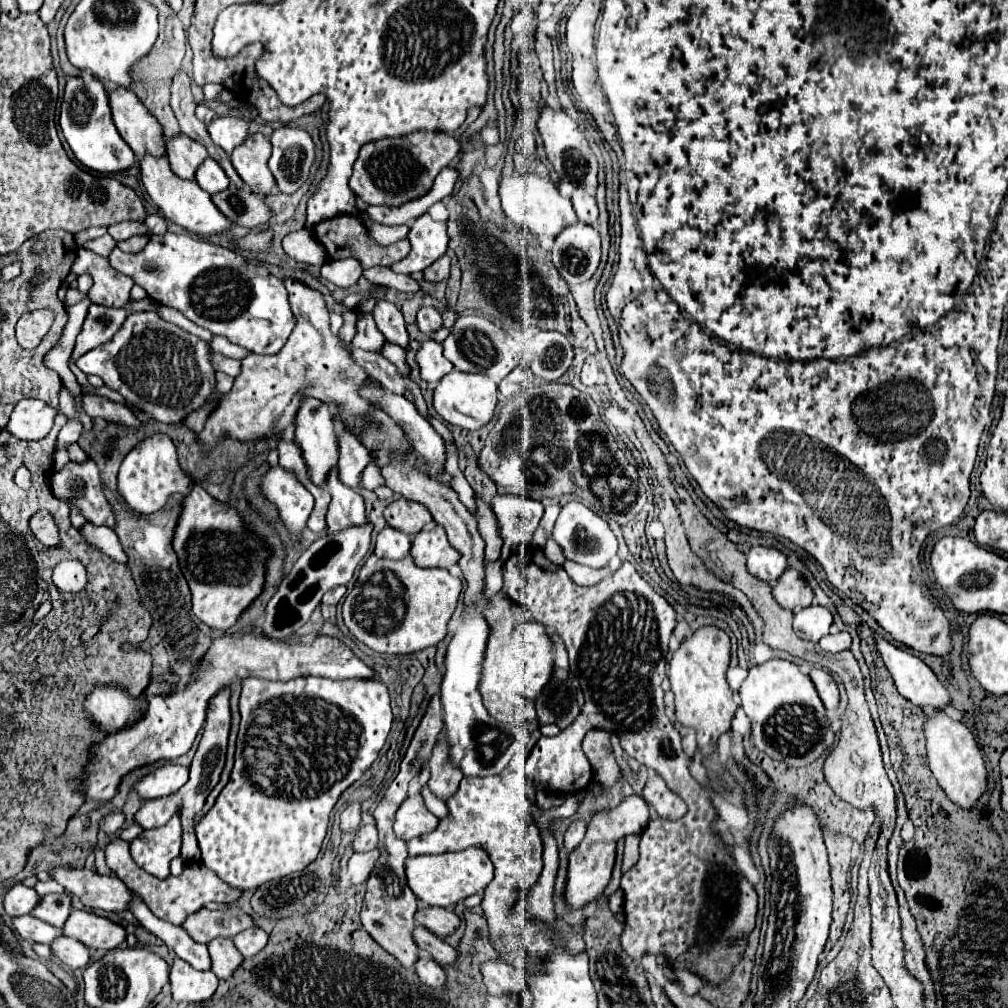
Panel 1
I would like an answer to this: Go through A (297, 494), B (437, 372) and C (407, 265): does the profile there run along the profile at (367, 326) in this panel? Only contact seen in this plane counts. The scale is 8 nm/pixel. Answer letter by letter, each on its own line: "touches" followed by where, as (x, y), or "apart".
A: apart
B: apart
C: apart

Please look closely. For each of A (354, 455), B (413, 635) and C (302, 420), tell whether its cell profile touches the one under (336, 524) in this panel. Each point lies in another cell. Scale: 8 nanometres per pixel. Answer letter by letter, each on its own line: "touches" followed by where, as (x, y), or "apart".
A: touches (344, 483)
B: apart
C: touches (326, 475)

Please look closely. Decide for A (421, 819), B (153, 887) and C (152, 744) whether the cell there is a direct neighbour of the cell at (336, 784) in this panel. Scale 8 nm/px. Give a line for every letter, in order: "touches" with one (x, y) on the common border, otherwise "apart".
A: apart
B: touches (220, 877)
C: touches (305, 676)

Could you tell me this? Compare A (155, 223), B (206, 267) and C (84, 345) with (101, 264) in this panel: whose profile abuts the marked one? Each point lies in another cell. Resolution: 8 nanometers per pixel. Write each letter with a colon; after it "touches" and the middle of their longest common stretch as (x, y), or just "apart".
A: apart
B: touches (121, 272)
C: touches (106, 305)

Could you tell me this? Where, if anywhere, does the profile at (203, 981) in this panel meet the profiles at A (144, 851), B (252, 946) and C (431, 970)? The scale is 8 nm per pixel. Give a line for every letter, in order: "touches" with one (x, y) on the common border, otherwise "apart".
A: apart
B: apart
C: apart

